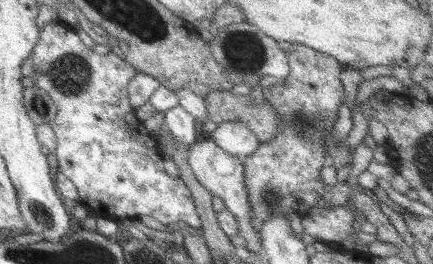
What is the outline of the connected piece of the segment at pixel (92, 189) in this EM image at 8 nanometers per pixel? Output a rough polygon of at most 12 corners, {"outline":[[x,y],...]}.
{"outline":[[45,24],[59,170],[111,221],[201,228],[131,108],[137,74]]}

